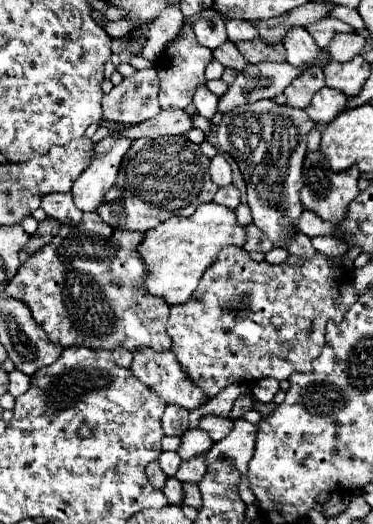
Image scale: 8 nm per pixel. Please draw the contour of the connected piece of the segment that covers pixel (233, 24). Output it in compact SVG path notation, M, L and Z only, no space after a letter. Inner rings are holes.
M227 19L227 37L231 43L241 43L241 41L251 41L257 37L257 29L249 21L241 19Z

